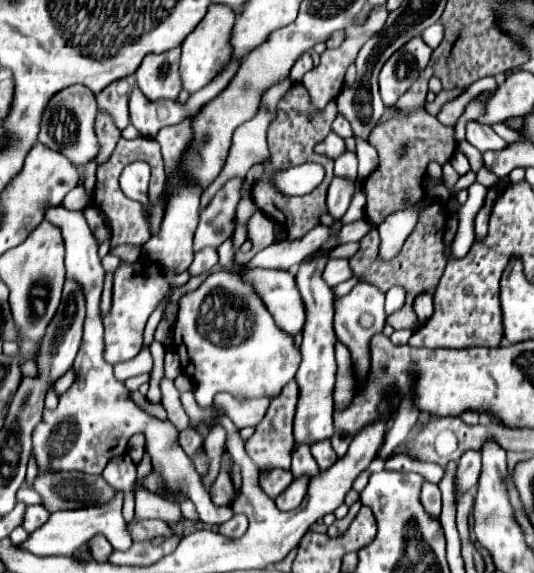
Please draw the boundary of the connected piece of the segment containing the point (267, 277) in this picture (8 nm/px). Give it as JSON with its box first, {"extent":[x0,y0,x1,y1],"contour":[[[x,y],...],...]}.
{"extent":[219,237,305,335],"contour":[[[233,237],[225,239],[219,247],[219,265],[223,269],[227,269],[229,273],[237,273],[245,283],[251,283],[255,293],[259,295],[259,299],[263,301],[263,305],[267,307],[267,311],[273,315],[277,327],[287,333],[287,335],[297,335],[303,329],[305,323],[305,307],[301,301],[301,295],[295,287],[295,279],[289,271],[281,271],[281,269],[263,269],[263,267],[247,267],[247,263],[237,263],[235,261],[235,247],[233,247]]]}

